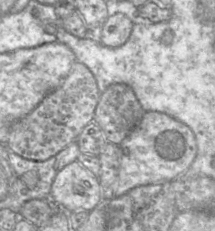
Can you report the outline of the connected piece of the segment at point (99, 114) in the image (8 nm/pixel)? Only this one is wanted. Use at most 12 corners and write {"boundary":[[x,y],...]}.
{"boundary":[[133,89],[101,93],[93,122],[120,145],[144,113]]}

